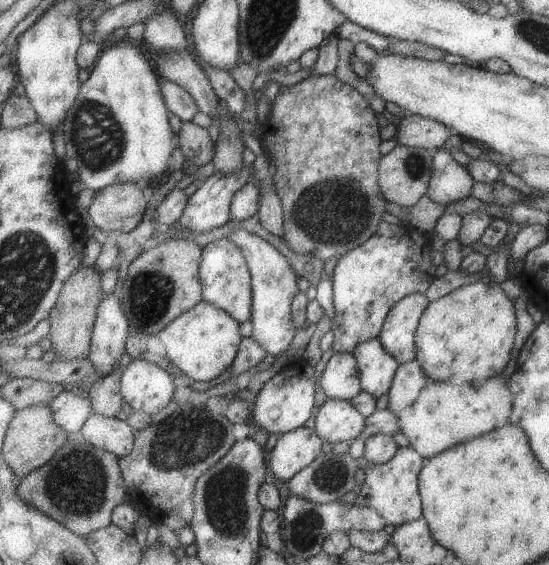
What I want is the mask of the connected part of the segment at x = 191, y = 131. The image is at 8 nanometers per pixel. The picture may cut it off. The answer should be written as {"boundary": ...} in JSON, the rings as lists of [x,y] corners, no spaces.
{"boundary":[[[181,121],[179,128],[179,146],[182,156],[195,167],[212,160],[214,144],[207,129],[195,125],[192,121]]]}

